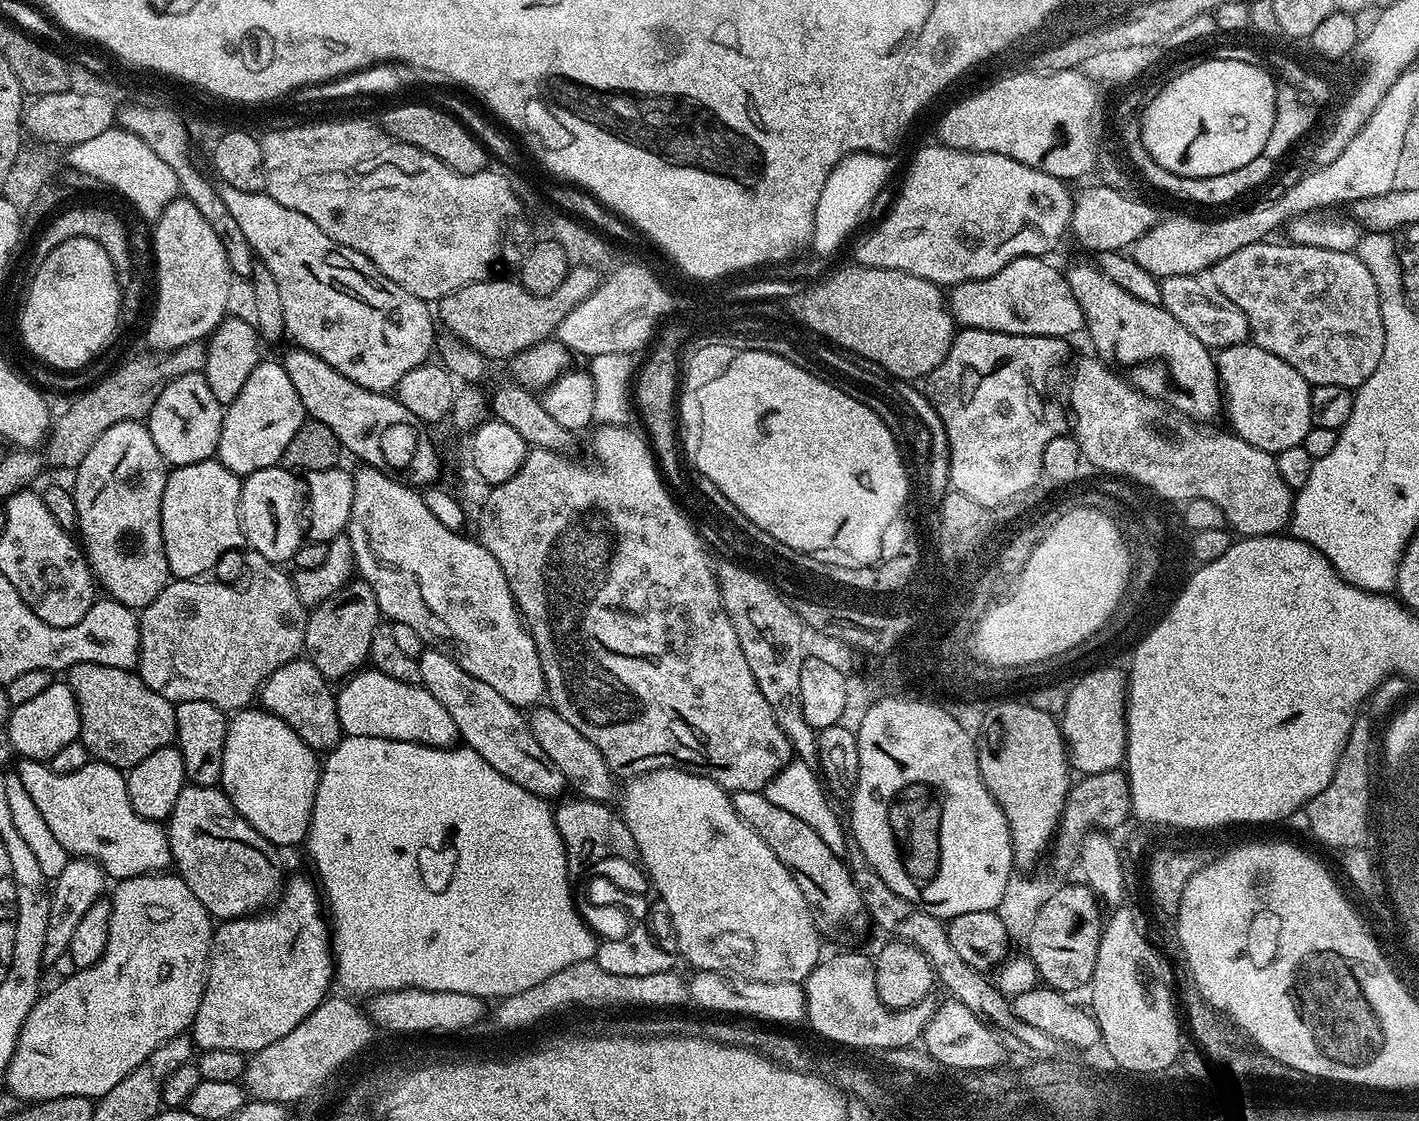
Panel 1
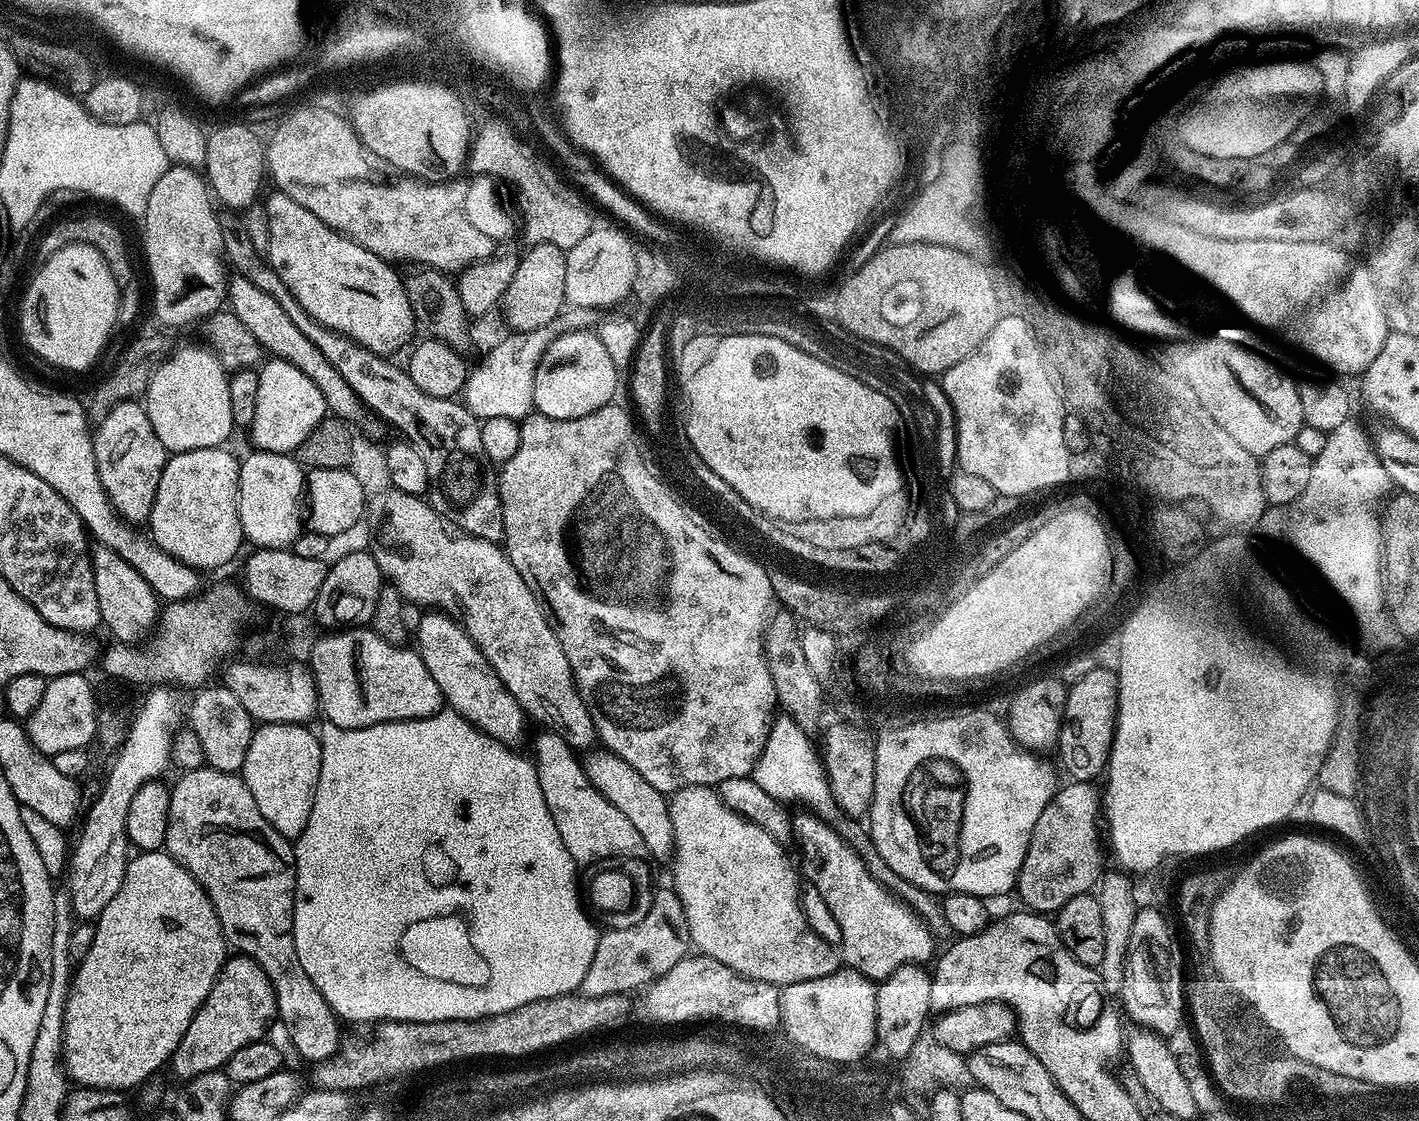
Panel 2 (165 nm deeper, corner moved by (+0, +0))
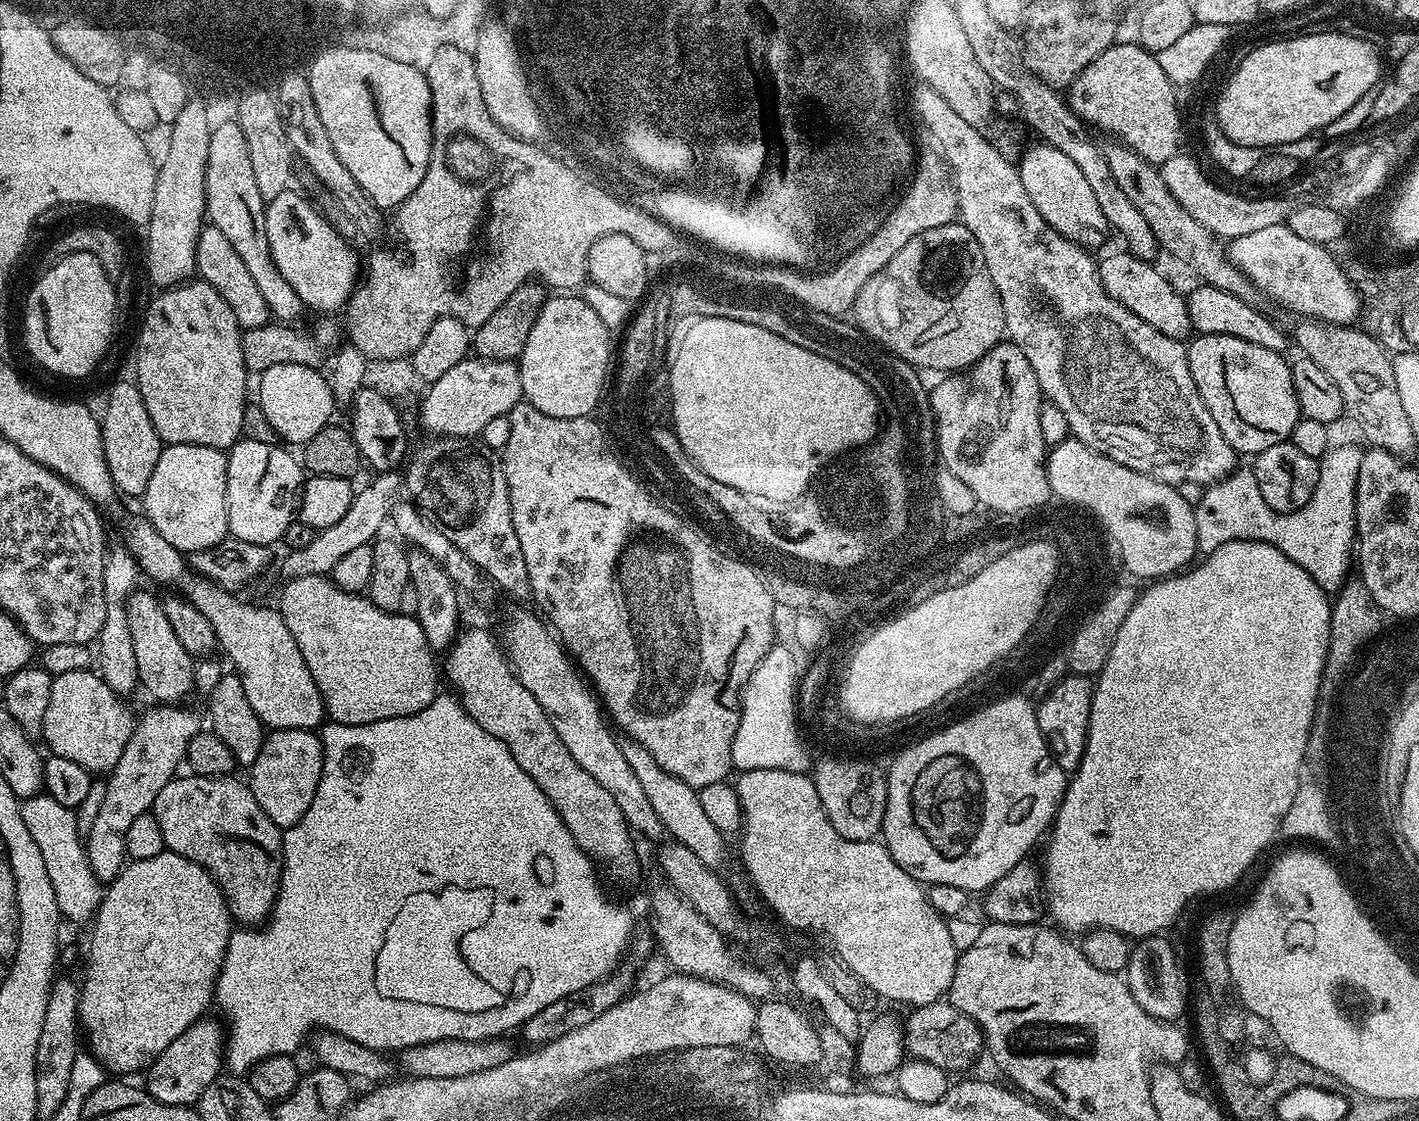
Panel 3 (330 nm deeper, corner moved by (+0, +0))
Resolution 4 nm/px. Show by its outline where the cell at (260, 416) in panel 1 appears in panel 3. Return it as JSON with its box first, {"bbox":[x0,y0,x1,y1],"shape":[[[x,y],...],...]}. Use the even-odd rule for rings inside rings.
{"bbox":[258,365,334,446],"shape":[[[278,365],[259,373],[260,380],[260,397],[258,403],[262,411],[266,414],[266,422],[270,422],[270,426],[274,426],[277,437],[281,441],[287,442],[289,445],[303,446],[307,440],[314,438],[314,434],[318,434],[318,430],[322,430],[333,419],[332,408],[334,401],[329,381],[323,376],[320,377],[319,371],[315,367],[306,365]]]}

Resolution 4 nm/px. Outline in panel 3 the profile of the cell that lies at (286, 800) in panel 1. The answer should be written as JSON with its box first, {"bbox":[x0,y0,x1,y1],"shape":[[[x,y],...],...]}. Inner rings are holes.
{"bbox":[250,728,324,830],"shape":[[[278,728],[265,735],[262,750],[250,765],[250,787],[254,798],[258,798],[258,806],[266,810],[270,822],[274,822],[281,830],[287,830],[300,821],[302,814],[310,810],[310,802],[314,802],[323,765],[324,744],[315,731],[307,728]]]}

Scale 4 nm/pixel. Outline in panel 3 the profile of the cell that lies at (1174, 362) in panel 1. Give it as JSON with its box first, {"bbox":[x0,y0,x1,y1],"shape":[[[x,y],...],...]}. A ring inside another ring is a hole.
{"bbox":[1099,250,1193,342],"shape":[[[1127,250],[1112,252],[1103,261],[1099,261],[1100,281],[1105,290],[1122,306],[1126,306],[1142,322],[1150,322],[1154,330],[1162,330],[1170,338],[1181,342],[1193,335],[1192,316],[1188,313],[1188,301],[1175,292],[1173,286],[1162,278],[1155,263],[1139,260]],[[1189,335],[1189,336],[1188,336]],[[1188,336],[1188,337],[1187,337]]]}

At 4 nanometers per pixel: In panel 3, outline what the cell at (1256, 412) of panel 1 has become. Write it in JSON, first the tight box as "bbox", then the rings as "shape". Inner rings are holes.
{"bbox":[1187,333,1302,454],"shape":[[[1222,333],[1197,335],[1187,345],[1187,350],[1194,386],[1202,402],[1206,402],[1206,410],[1214,414],[1214,422],[1218,422],[1218,430],[1222,430],[1226,442],[1230,442],[1236,453],[1255,454],[1262,450],[1270,450],[1270,446],[1283,444],[1291,437],[1294,426],[1302,417],[1298,398],[1294,394],[1292,365],[1287,359],[1284,361],[1285,357],[1281,353],[1270,350],[1266,346],[1258,346],[1249,340]]]}

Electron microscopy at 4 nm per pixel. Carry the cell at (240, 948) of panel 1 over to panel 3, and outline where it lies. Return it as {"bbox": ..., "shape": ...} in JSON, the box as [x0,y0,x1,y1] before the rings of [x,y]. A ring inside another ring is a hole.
{"bbox":[146,1018,226,1105],"shape":[[[201,1018],[182,1030],[182,1034],[178,1034],[178,1038],[174,1038],[174,1042],[170,1042],[170,1046],[166,1046],[166,1050],[162,1050],[152,1067],[147,1069],[146,1091],[158,1102],[195,1105],[206,1086],[210,1086],[210,1082],[214,1082],[222,1074],[226,1064],[226,1032],[219,1019],[208,1019]]]}

